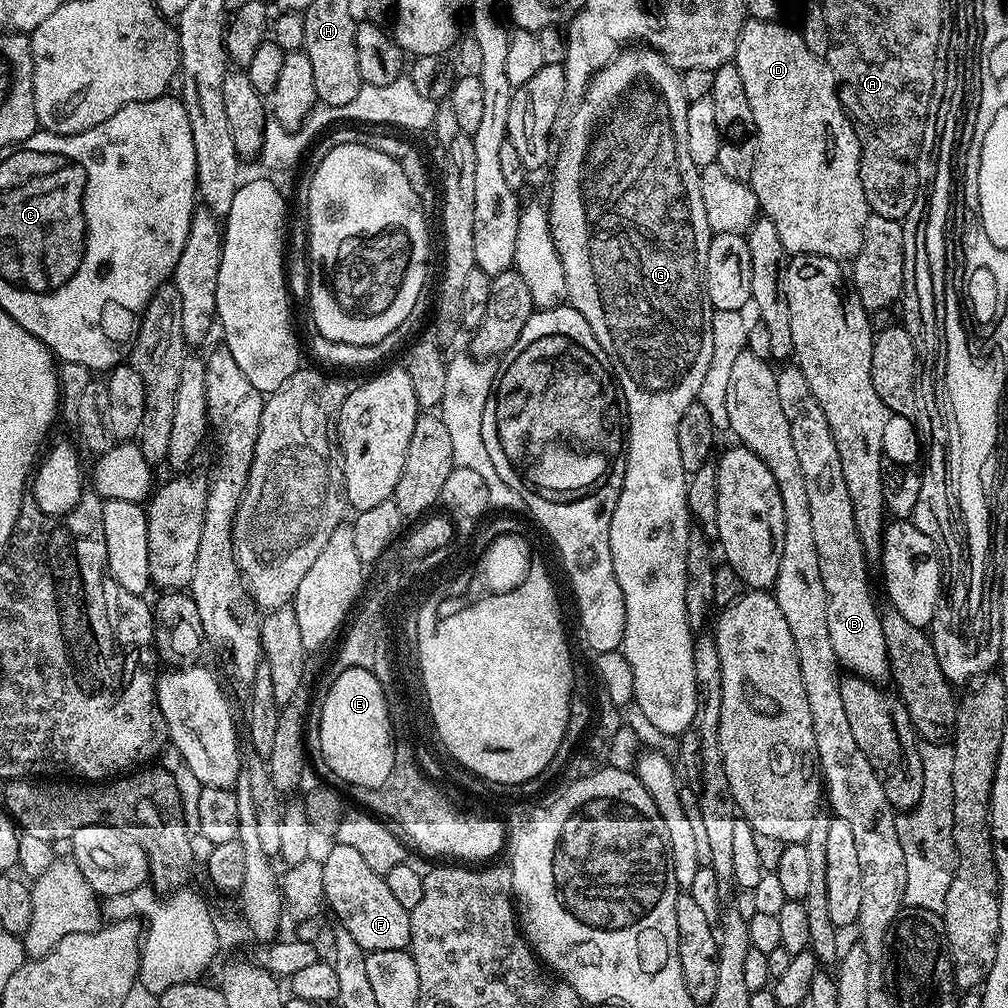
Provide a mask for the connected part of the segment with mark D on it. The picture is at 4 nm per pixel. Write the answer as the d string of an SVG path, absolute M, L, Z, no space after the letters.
M745 19L740 37L736 43L736 55L734 63L738 75L742 78L742 87L746 92L746 102L750 102L750 114L752 115L751 127L756 128L754 139L756 142L756 157L754 158L754 170L750 186L760 203L761 213L770 222L774 222L774 230L778 230L778 238L782 242L785 253L818 254L831 260L841 262L851 261L858 254L864 237L864 227L870 215L866 194L862 194L862 178L860 177L860 143L856 137L856 131L852 129L852 121L848 119L848 113L840 104L840 93L836 90L836 79L830 70L830 66L821 57L810 54L806 42L802 42L799 31L795 27L787 28L776 20Z

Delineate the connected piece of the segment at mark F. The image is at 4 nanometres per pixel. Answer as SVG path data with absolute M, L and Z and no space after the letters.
M333 843L326 856L322 858L324 900L336 912L340 926L366 952L376 952L388 949L407 949L410 940L410 916L395 900L384 880L376 871L372 870L362 854L350 846Z

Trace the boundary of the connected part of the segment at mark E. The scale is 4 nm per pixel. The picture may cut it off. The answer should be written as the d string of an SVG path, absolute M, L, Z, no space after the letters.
M366 669L342 671L333 680L321 716L322 758L345 785L377 788L390 778L395 746L386 698L378 678Z

